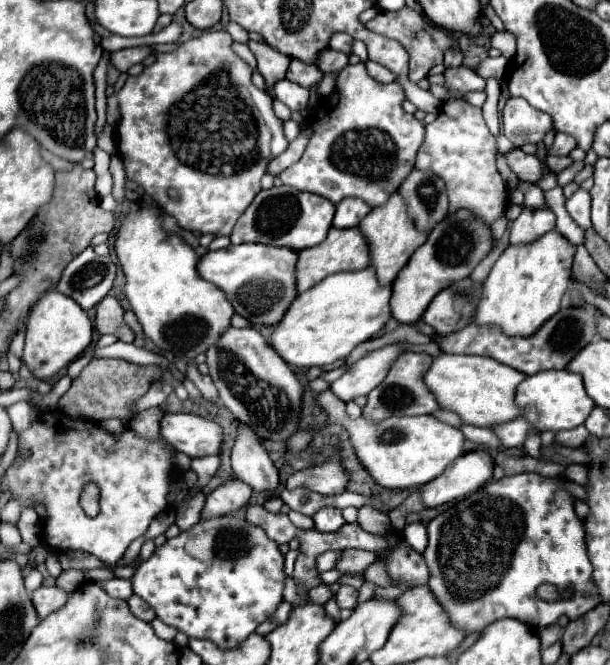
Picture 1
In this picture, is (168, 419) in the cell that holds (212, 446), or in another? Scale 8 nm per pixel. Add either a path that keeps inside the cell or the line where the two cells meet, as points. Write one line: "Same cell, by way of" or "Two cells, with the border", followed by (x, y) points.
Same cell, by way of (213, 442), (192, 435)

